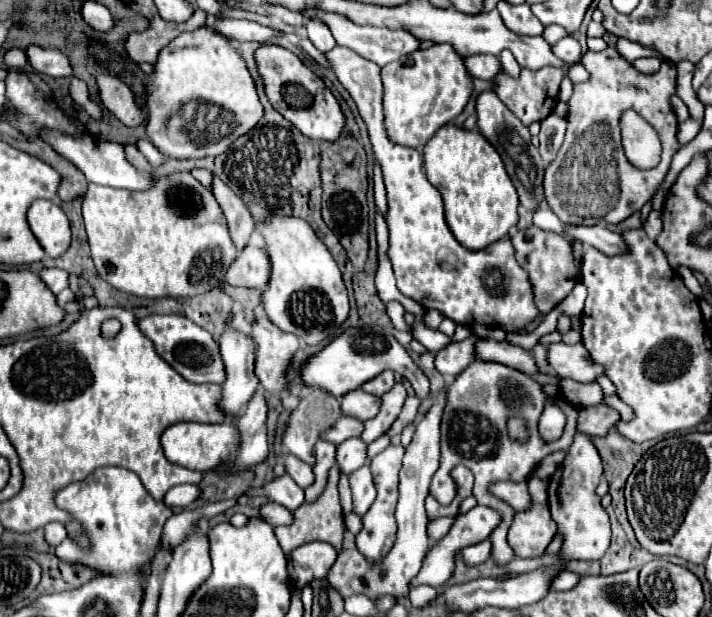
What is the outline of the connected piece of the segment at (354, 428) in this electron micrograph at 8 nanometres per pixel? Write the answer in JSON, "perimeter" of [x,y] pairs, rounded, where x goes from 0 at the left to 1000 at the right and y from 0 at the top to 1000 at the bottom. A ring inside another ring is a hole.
{"perimeter":[[[483,673],[483,676],[478,676],[472,682],[472,689],[466,695],[461,695],[461,702],[455,702],[452,712],[466,715],[466,718],[475,721],[475,718],[480,718],[480,715],[486,715],[492,708],[506,708],[508,699],[511,699],[511,686],[506,679]]]}

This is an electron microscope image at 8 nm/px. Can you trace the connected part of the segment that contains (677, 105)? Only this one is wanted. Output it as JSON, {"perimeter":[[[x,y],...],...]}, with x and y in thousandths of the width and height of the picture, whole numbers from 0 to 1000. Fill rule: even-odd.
{"perimeter":[[[949,151],[941,159],[941,169],[954,199],[963,196],[969,190],[965,172]]]}

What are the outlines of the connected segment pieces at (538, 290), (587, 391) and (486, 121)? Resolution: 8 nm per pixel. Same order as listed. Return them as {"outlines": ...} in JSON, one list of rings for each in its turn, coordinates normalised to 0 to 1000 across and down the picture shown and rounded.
{"outlines":[[[[750,365],[733,374],[719,374],[719,394],[725,404],[725,420],[742,439],[744,459],[750,462],[750,475],[753,475],[750,488],[753,488],[753,498],[758,501],[758,511],[772,507],[789,485],[801,478],[803,465],[817,449],[817,439],[815,439],[817,436],[817,397],[806,387],[761,374]]],[[[789,614],[787,637],[792,640],[792,647],[798,647],[812,663],[829,660],[829,656],[843,656],[848,650],[848,637],[840,621],[812,621],[812,618]]],[[[680,147],[669,164],[669,183],[671,183],[671,206],[674,216],[697,238],[702,248],[708,271],[725,303],[725,313],[730,319],[730,332],[739,335],[744,345],[758,339],[764,329],[764,306],[761,306],[761,287],[764,287],[764,261],[756,248],[756,241],[744,232],[744,212],[739,203],[733,203],[716,177],[697,157],[694,147]]]]}

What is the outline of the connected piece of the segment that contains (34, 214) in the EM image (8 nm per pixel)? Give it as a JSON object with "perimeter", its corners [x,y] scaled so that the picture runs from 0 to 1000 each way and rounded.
{"perimeter":[[[53,323],[39,339],[39,365],[67,417],[84,417],[98,397],[98,361],[76,326]]]}

